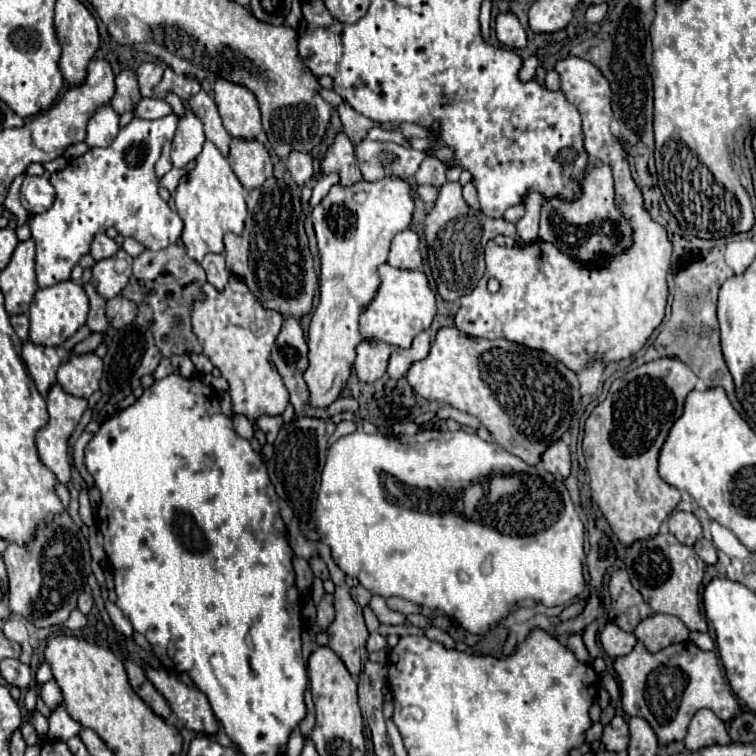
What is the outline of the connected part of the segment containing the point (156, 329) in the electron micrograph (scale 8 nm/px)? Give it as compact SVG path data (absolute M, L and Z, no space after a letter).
M170 244L160 252L142 252L134 258L132 280L128 280L128 288L124 288L122 296L136 302L136 324L152 330L162 356L202 352L190 326L190 306L202 296L200 288L204 282L206 274L202 266L184 252L182 244Z

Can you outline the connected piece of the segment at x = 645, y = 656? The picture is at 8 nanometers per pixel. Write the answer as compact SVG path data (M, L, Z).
M692 640L670 644L656 654L648 652L644 644L638 642L630 654L614 660L614 670L620 680L624 712L644 718L656 732L660 744L684 740L688 724L700 708L712 710L724 722L740 712L738 700L718 666L716 654L700 650Z

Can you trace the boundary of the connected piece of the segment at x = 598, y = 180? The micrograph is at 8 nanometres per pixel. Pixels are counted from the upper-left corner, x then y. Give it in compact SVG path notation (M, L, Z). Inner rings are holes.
M588 164L584 178L580 180L580 192L572 200L560 200L554 196L542 204L540 212L540 238L552 242L556 248L572 258L590 262L600 254L616 254L630 246L630 224L622 220L622 212L614 204L614 182L608 164Z

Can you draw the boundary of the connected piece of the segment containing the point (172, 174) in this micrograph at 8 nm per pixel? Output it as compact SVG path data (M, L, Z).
M191 161L183 169L172 168L159 180L159 186L166 188L171 194L174 193L183 173L185 174L187 171L192 170L194 166L195 166L195 161Z

